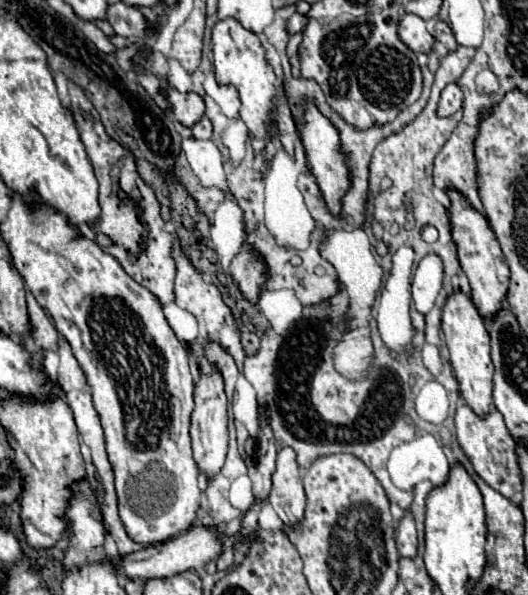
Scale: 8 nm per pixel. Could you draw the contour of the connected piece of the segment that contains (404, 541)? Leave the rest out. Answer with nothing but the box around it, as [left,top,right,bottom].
[396,511,416,557]

